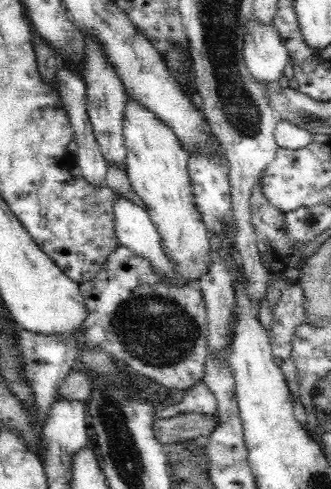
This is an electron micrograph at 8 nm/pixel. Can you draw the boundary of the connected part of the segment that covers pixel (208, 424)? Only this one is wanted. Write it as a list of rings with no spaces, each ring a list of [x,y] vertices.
[[[179,413],[167,419],[153,419],[153,434],[157,442],[169,445],[182,440],[200,440],[207,438],[217,427],[219,416],[198,415],[197,413]]]

